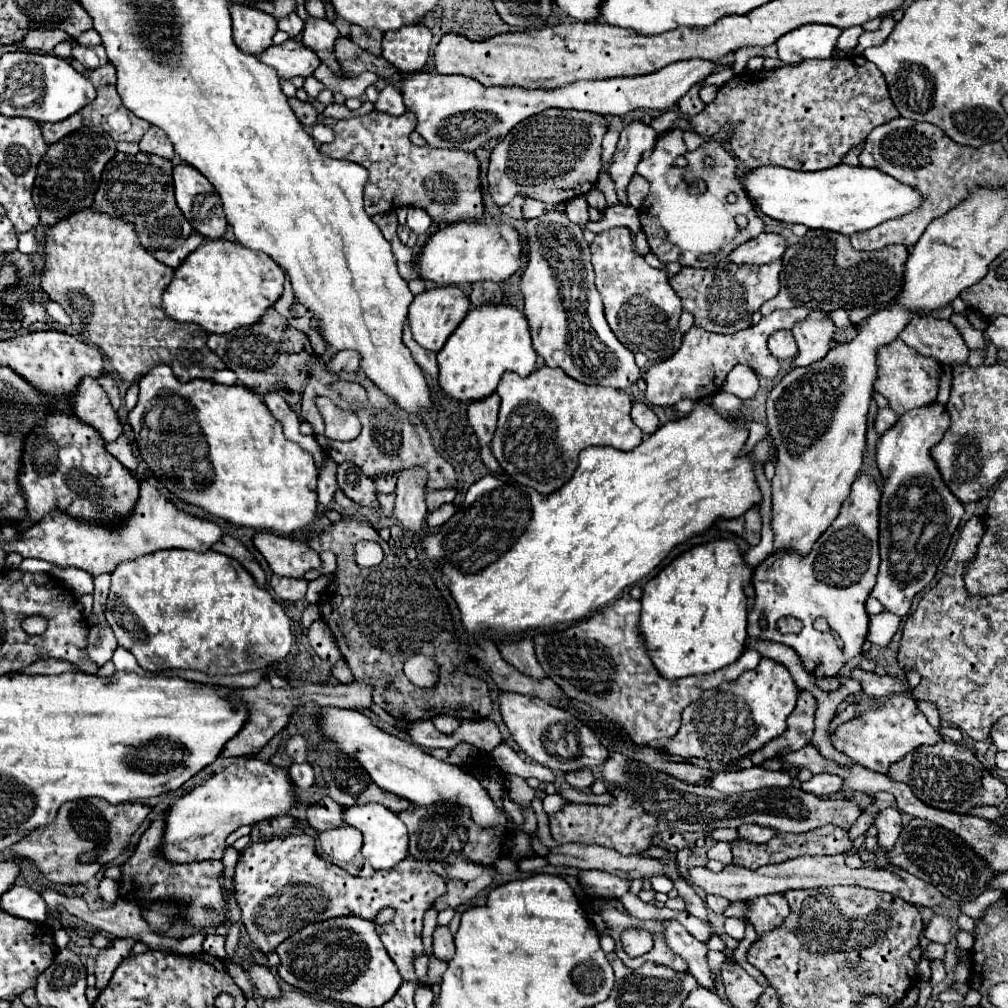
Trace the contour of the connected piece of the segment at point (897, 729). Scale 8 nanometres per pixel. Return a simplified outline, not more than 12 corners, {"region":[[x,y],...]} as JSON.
{"region":[[888,697],[840,725],[834,749],[878,773],[940,741],[916,701]]}

